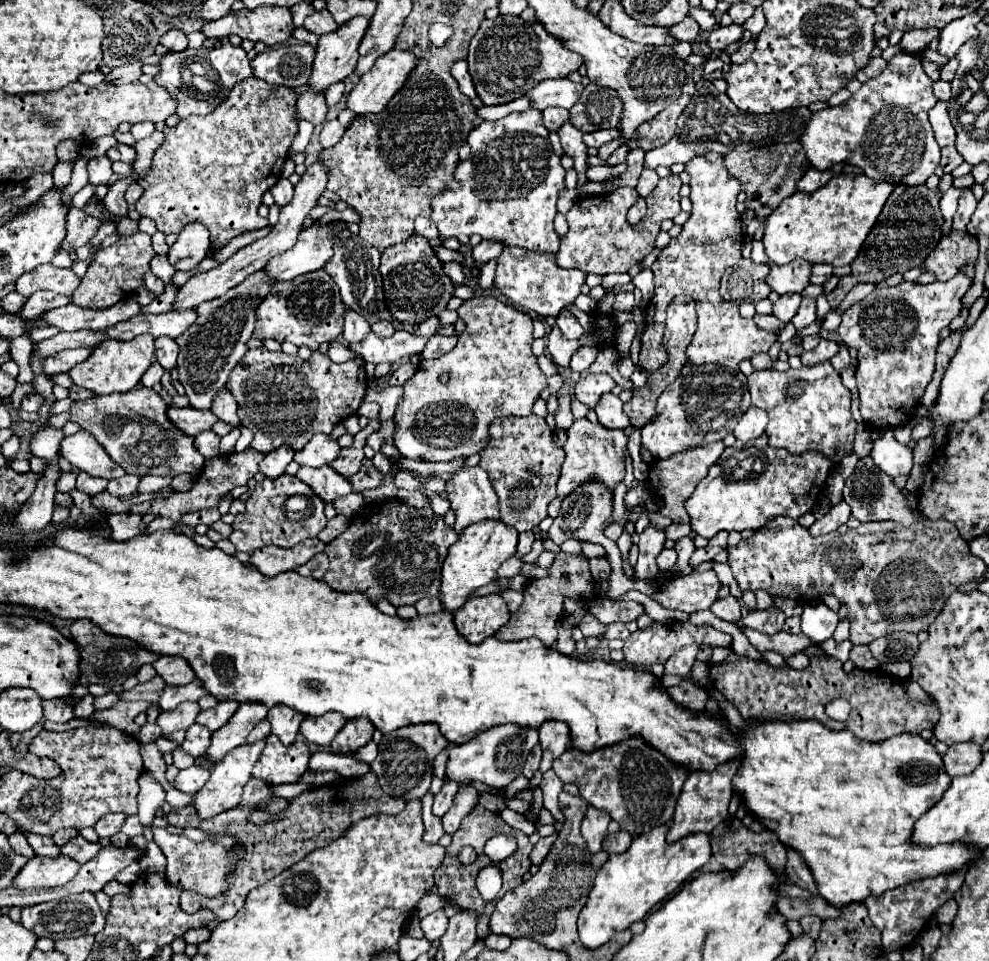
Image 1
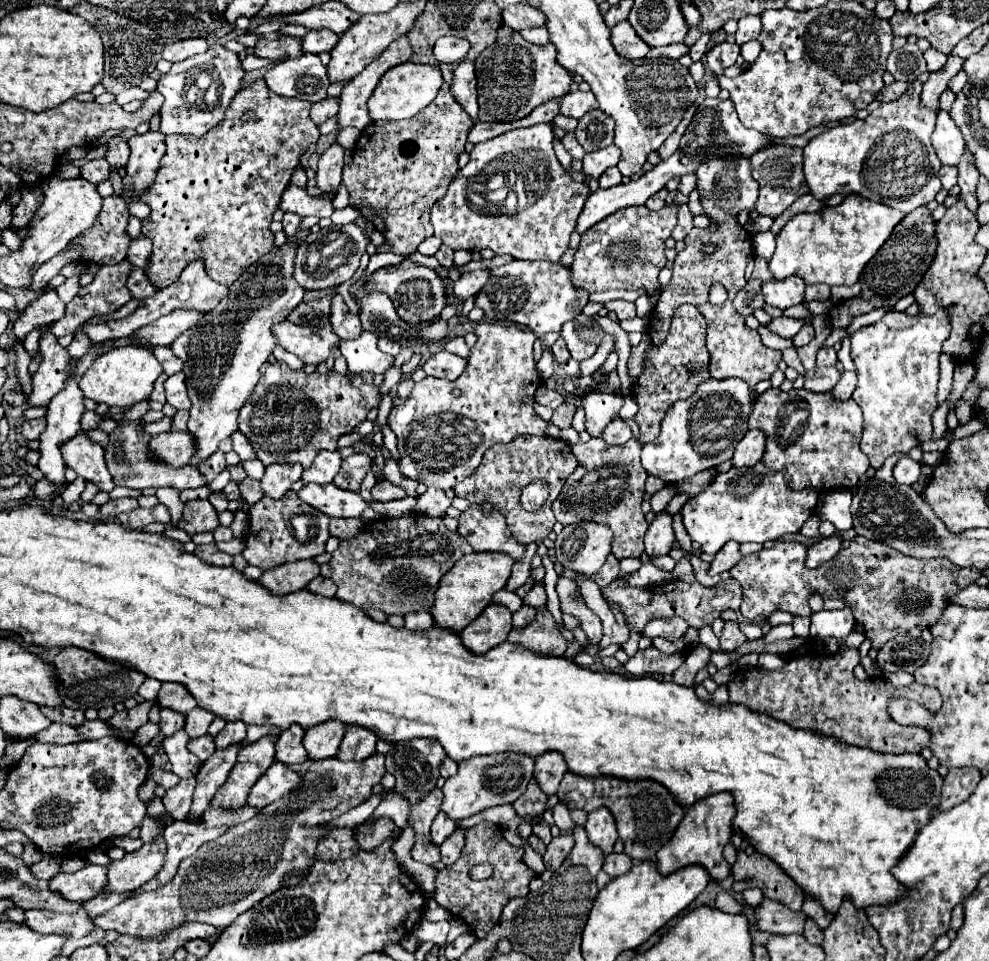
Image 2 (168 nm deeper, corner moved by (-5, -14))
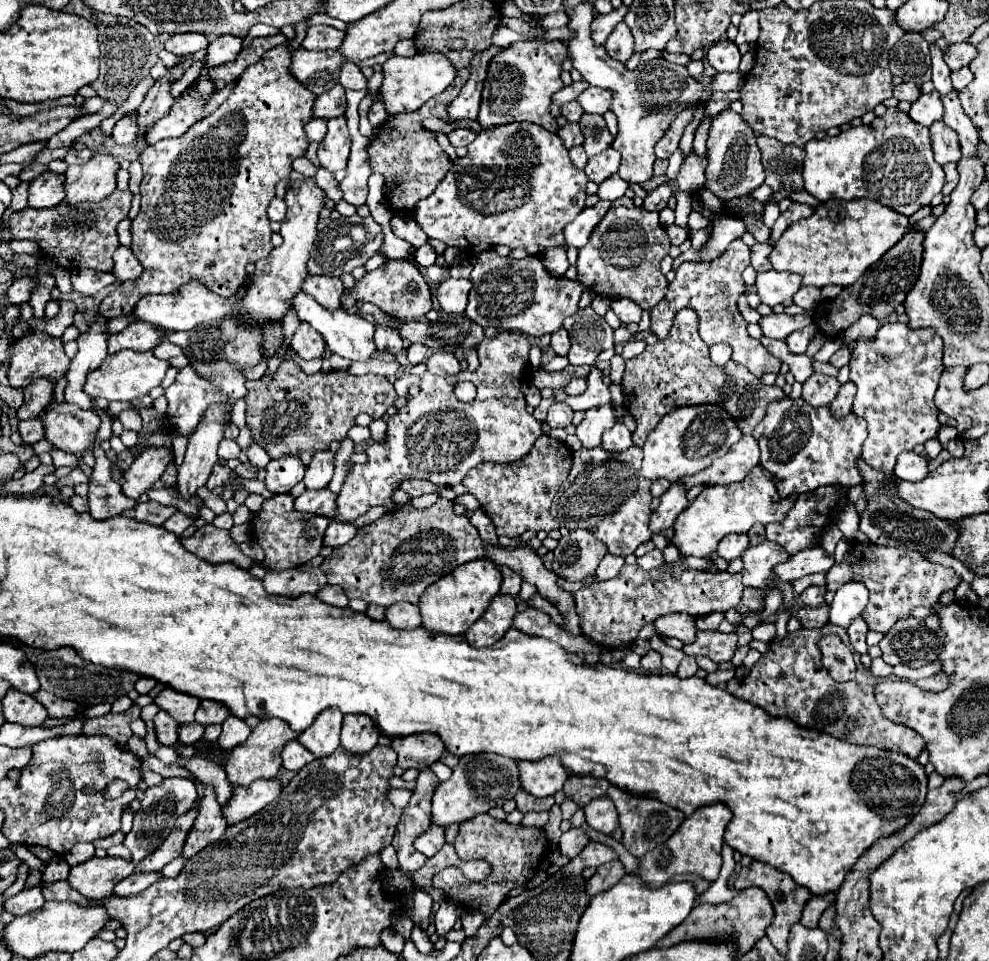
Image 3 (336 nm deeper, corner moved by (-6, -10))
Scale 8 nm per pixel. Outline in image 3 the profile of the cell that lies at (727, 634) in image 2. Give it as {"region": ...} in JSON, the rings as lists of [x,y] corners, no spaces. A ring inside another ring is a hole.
{"region":[[[698,632],[696,640],[688,646],[682,646],[682,650],[689,656],[708,656],[716,664],[730,662],[736,652],[736,634],[724,634],[724,632]]]}

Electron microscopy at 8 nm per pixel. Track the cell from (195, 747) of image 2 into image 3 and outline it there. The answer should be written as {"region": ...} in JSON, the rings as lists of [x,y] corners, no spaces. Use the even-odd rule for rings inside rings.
{"region":[[[188,722],[188,724],[180,724],[178,726],[178,740],[184,744],[194,744],[202,738],[204,734],[204,726],[196,724],[196,722]]]}

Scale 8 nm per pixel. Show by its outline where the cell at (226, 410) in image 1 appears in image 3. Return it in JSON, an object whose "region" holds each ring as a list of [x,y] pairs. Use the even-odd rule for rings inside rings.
{"region":[[[252,444],[252,446],[248,448],[248,458],[250,458],[250,462],[252,462],[254,466],[258,466],[258,468],[266,468],[266,464],[270,462],[270,456],[268,456],[266,450],[264,450],[262,446],[258,446],[258,444]]]}

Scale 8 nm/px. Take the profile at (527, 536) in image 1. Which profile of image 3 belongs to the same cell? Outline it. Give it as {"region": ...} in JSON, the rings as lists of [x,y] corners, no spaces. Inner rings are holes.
{"region":[[[500,566],[500,574],[502,574],[502,586],[500,586],[500,594],[510,594],[510,596],[518,596],[520,592],[520,576],[516,576],[516,572],[512,572],[510,568],[502,568]]]}

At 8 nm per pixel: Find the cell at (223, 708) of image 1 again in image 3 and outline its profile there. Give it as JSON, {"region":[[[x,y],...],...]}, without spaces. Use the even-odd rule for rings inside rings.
{"region":[[[230,714],[230,716],[224,720],[224,724],[222,724],[222,734],[220,734],[220,738],[218,738],[218,746],[230,752],[230,750],[236,748],[238,744],[242,744],[242,742],[250,736],[250,732],[252,732],[252,730],[246,726],[244,720],[240,720],[240,718],[236,718],[236,716]]]}

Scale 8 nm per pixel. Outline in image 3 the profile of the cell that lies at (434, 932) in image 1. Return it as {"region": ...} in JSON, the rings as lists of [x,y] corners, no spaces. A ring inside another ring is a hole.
{"region":[[[442,900],[440,902],[440,910],[434,916],[434,924],[436,924],[436,934],[444,936],[454,928],[454,922],[458,920],[458,906],[452,900]]]}

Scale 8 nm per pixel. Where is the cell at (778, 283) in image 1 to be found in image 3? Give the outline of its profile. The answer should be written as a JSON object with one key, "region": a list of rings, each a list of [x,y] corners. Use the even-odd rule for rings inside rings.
{"region":[[[768,270],[756,274],[756,294],[760,296],[762,304],[768,304],[770,308],[782,304],[786,298],[792,298],[800,286],[800,276],[792,272]]]}

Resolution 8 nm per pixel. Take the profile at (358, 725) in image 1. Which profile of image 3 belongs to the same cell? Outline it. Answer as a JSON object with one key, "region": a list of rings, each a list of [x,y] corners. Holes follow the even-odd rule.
{"region":[[[344,716],[342,724],[342,746],[352,754],[370,752],[380,736],[380,728],[370,720],[370,716]]]}

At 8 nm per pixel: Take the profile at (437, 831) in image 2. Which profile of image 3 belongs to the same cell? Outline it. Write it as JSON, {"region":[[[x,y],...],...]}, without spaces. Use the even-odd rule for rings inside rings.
{"region":[[[434,824],[418,840],[414,840],[414,848],[422,852],[426,858],[432,858],[442,846],[444,846],[444,828],[436,828]]]}

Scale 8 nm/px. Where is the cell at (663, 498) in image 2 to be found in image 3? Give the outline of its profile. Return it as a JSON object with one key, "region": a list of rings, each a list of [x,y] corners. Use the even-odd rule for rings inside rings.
{"region":[[[742,436],[730,452],[722,458],[716,458],[710,468],[696,476],[682,478],[682,482],[690,488],[694,484],[732,484],[740,482],[748,476],[748,472],[760,462],[758,442],[752,436]]]}

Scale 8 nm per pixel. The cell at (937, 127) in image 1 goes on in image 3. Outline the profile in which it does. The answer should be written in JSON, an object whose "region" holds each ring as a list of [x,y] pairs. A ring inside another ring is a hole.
{"region":[[[934,122],[930,126],[930,140],[934,150],[934,160],[938,164],[944,166],[948,162],[958,162],[962,158],[956,132],[952,132],[952,128],[948,128],[944,122]]]}

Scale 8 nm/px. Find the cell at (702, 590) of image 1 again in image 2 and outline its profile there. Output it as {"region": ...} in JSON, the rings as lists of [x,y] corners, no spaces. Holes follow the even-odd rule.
{"region":[[[731,578],[719,582],[713,588],[705,588],[699,582],[687,584],[683,580],[671,580],[667,584],[649,586],[649,588],[629,588],[623,586],[623,582],[611,582],[611,586],[603,590],[603,596],[607,602],[619,604],[619,608],[627,618],[627,626],[633,626],[637,632],[641,632],[641,628],[653,618],[673,618],[673,616],[683,618],[693,628],[703,628],[703,626],[711,626],[713,620],[719,618],[723,610],[727,608],[739,610],[741,586],[737,580]]]}

